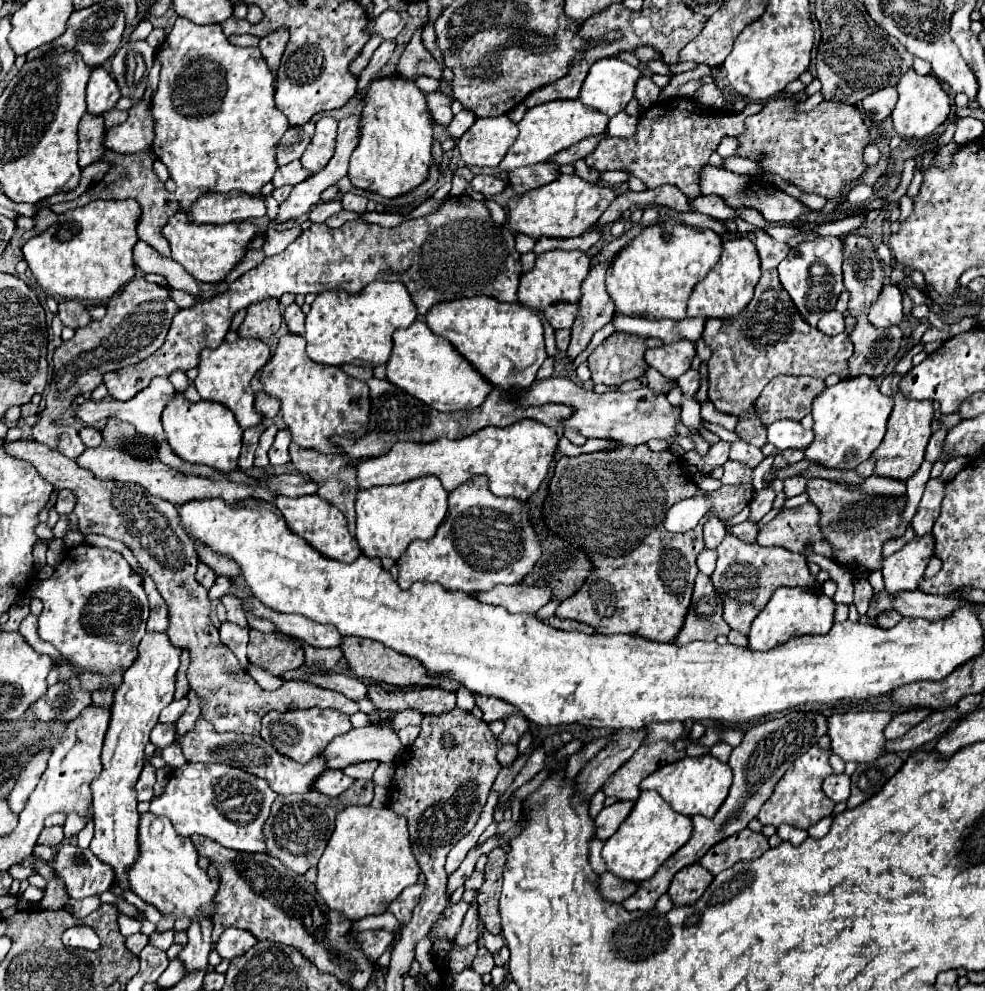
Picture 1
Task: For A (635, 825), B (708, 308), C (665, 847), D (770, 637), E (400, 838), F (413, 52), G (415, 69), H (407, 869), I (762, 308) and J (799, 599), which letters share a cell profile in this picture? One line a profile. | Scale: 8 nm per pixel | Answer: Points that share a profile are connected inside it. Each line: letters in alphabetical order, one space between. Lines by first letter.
A C
B
D J
E H
F G
I

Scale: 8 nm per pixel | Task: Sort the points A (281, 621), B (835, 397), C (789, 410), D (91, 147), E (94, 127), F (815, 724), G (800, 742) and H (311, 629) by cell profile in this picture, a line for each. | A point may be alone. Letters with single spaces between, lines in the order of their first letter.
A H
B
C
D E
F G

